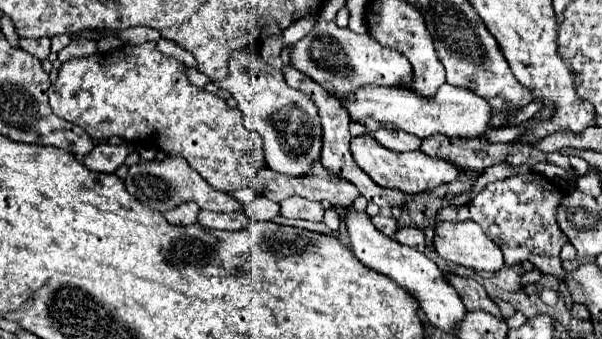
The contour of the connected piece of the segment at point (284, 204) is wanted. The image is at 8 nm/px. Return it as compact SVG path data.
M289 197L287 201L281 201L281 215L289 219L307 219L307 221L323 221L325 209L321 203L313 203L303 197Z

